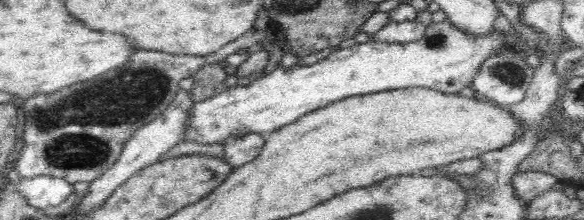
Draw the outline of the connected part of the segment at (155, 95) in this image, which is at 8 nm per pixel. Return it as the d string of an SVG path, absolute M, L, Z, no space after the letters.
M239 39L230 42L216 53L203 56L185 54L163 54L153 50L139 50L133 54L131 64L121 70L111 70L101 78L93 78L89 82L73 84L65 90L57 90L53 94L37 94L24 100L25 126L23 146L16 152L16 170L23 179L35 177L55 177L65 179L72 185L75 182L88 182L99 178L109 170L123 150L125 142L131 135L153 119L161 116L162 112L181 90L179 82L197 74L205 64L219 64L233 53L244 52Z

